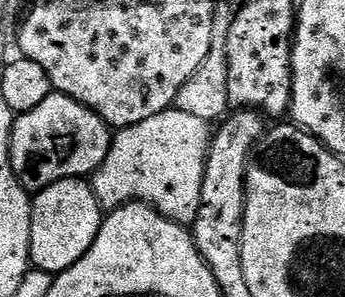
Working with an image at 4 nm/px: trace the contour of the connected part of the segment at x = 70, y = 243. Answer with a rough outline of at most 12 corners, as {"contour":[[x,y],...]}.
{"contour":[[86,179],[31,201],[31,264],[69,270],[105,213]]}

